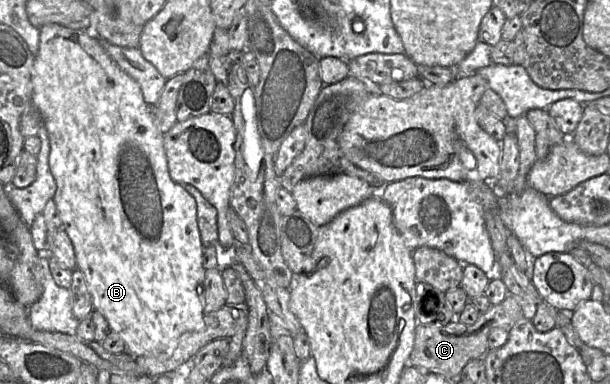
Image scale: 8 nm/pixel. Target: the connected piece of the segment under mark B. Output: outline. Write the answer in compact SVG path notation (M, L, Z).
M51 23L40 27L39 49L34 57L31 81L31 102L38 110L50 140L48 162L57 186L53 200L61 219L61 227L73 243L77 268L84 273L93 309L105 317L111 331L121 336L126 352L131 356L139 357L168 349L184 333L195 331L204 324L203 292L200 286L205 280L206 269L203 267L204 246L197 223L196 200L169 175L164 134L155 123L152 108L145 102L140 85L119 68L96 38L85 30L60 24Z

